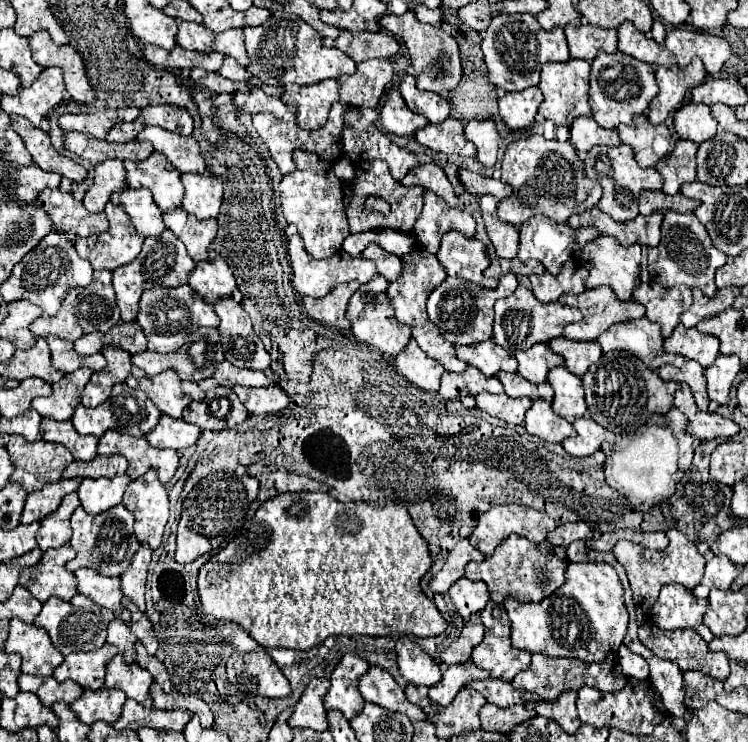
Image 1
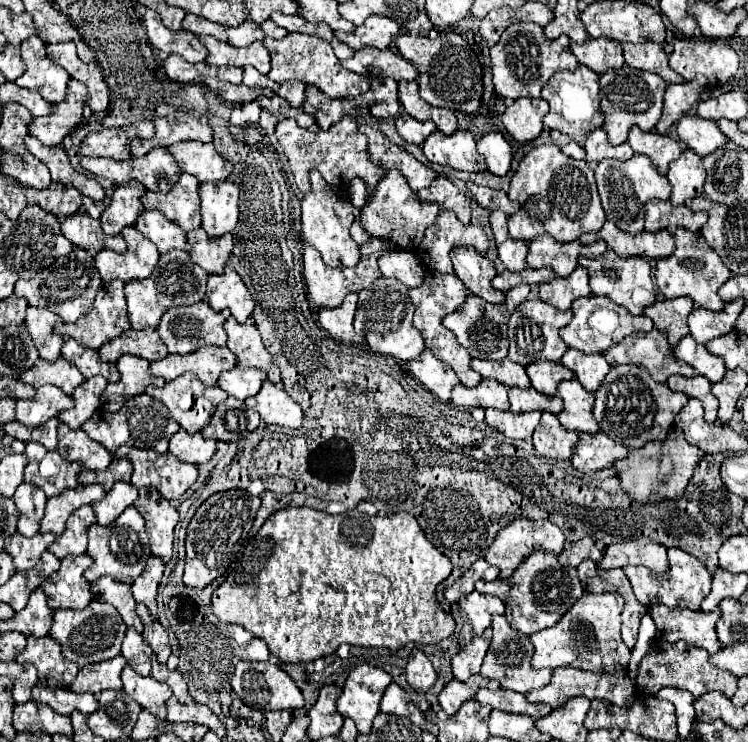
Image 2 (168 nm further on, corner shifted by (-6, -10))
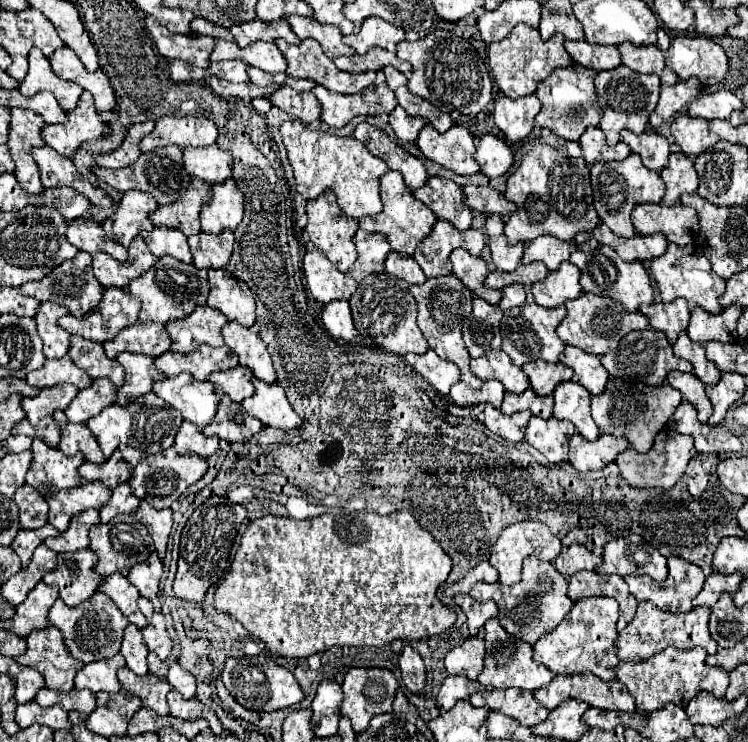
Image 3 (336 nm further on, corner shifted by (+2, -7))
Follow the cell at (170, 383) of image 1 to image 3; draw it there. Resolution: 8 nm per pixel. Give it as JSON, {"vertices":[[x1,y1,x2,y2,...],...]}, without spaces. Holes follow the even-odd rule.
{"vertices":[[188,372,154,382,152,392,166,400,184,416,184,420,196,424,200,430,214,418,218,402,224,396,222,388,210,382,198,382]]}

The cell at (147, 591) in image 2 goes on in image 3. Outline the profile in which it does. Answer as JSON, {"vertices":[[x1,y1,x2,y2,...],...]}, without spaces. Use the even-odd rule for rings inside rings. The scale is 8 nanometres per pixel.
{"vertices":[[156,552,150,554,150,558,146,562,136,564,128,572,130,584,134,584,138,588,140,596,150,600,150,604,154,606,154,612,160,612,160,602,158,602,158,582,160,582,160,576,162,576,162,562,156,556]]}

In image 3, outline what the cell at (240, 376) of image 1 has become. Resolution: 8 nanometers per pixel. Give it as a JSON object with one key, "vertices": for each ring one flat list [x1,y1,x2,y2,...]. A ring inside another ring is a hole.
{"vertices":[[236,366,226,372,212,372,208,376,208,382,218,384,224,394,228,394,234,402,242,402,250,394,254,394,252,386,252,372,246,366]]}

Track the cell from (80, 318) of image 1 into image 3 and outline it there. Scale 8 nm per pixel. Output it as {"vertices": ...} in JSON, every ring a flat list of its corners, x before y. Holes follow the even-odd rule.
{"vertices":[[104,288,98,308,80,318,66,314,58,320,58,324,70,334,78,334,94,342,106,342,112,340,122,328,134,324,138,320,138,312,140,302,136,298,128,296,120,288]]}

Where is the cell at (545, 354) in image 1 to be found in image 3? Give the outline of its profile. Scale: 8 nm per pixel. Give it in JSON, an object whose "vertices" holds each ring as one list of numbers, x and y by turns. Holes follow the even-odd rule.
{"vertices":[[538,360,538,362,528,362,522,366,524,374,530,378,530,384,532,384,532,390,538,394,538,396,550,396,556,388,556,384,564,382,564,380,572,380,574,372,556,362,556,364,550,364,550,362,544,362,544,360]]}

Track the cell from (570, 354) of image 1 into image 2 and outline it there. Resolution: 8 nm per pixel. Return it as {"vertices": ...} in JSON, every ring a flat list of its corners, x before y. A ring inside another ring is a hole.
{"vertices":[[568,349,562,357,562,365,574,371,576,379,582,383,582,387,590,393,596,393,600,383,604,381,606,373,610,371,608,361,604,355,586,355,576,349]]}

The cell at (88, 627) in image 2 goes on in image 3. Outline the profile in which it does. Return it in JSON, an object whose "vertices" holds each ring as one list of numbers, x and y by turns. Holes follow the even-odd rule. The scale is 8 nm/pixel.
{"vertices":[[94,594,88,600,84,600,80,606,74,606,74,608,66,606,58,598,48,612,48,622,50,622,50,626,54,626,62,632,66,650,76,660,82,660,84,664,96,662,96,660,106,660,106,658,112,658,114,654,118,654,120,644,122,644,122,632,128,626,126,616,122,616,122,612,104,594]]}

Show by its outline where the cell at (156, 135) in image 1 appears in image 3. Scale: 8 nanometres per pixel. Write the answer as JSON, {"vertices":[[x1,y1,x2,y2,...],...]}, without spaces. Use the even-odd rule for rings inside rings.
{"vertices":[[216,144,204,148,184,148,184,168,190,176,202,178,208,184,224,182,232,176,232,156,220,150]]}

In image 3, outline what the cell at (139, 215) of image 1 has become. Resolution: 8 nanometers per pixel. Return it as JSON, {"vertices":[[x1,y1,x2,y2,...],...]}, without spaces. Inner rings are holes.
{"vertices":[[154,226,154,230,144,236,144,240,146,240,146,244,154,256,170,254,170,256,174,256,186,264,192,260,190,248,186,244,186,236,182,236,182,232,178,232,178,230]]}

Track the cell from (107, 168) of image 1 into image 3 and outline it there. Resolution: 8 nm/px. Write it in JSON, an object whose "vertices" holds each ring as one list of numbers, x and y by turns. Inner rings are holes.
{"vertices":[[124,192,116,210,102,222,102,228,110,240,128,248,128,244,134,236,138,236,140,230,150,232,152,222,148,214,156,210,156,206,156,200,152,196,146,196,146,192]]}

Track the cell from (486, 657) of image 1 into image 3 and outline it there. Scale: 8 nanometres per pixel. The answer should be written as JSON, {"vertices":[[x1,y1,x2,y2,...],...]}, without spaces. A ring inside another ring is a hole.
{"vertices":[[498,618,488,620,486,622,486,660,484,660,484,668,478,674,478,682,482,686,492,686,492,688,522,688,522,690,536,690,546,686,554,674,542,666,536,664,532,660,532,646,526,644,524,640,514,640,514,636,510,636]]}

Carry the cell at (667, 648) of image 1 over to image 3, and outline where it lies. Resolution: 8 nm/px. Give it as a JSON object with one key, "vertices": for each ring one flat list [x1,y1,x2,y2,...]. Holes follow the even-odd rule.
{"vertices":[[666,648,654,654,650,660,642,662,620,662,616,668,616,678,628,688,628,692,636,700,636,710,654,712,664,704,686,706,698,692,706,690,718,698,724,698,728,688,728,672,722,668,712,668,706,664,706,650,690,648,690,650,674,650]]}

